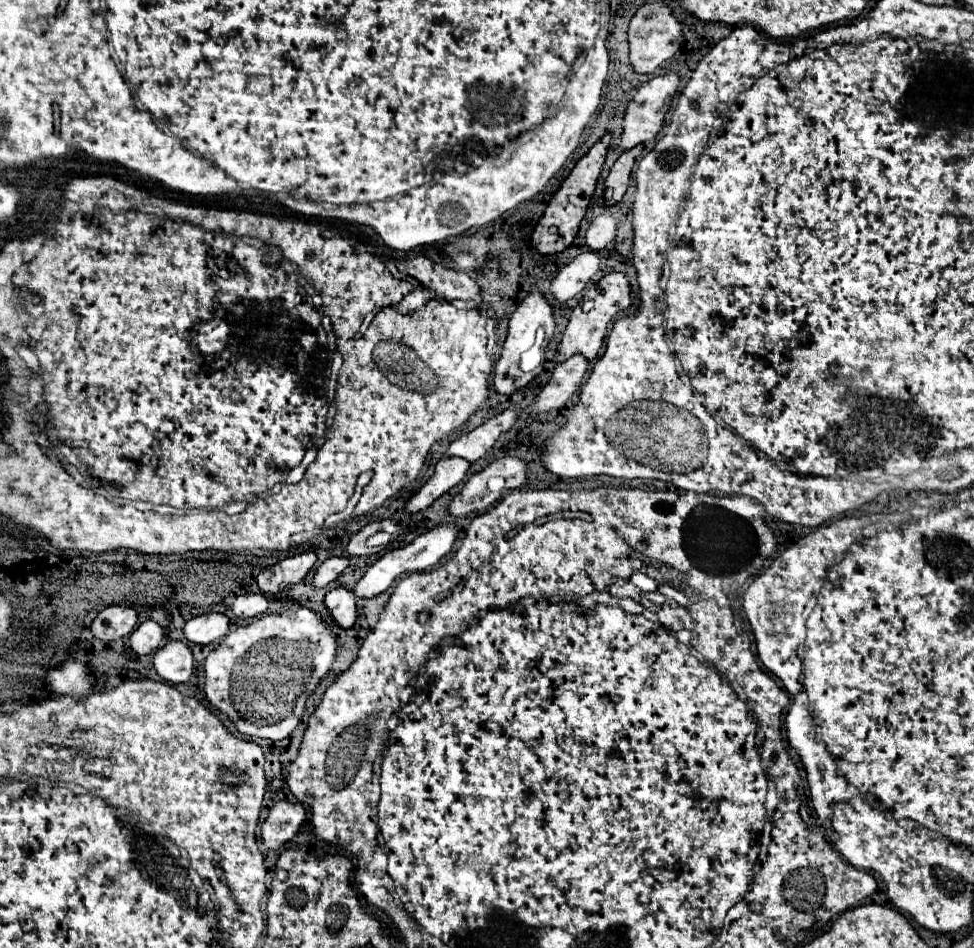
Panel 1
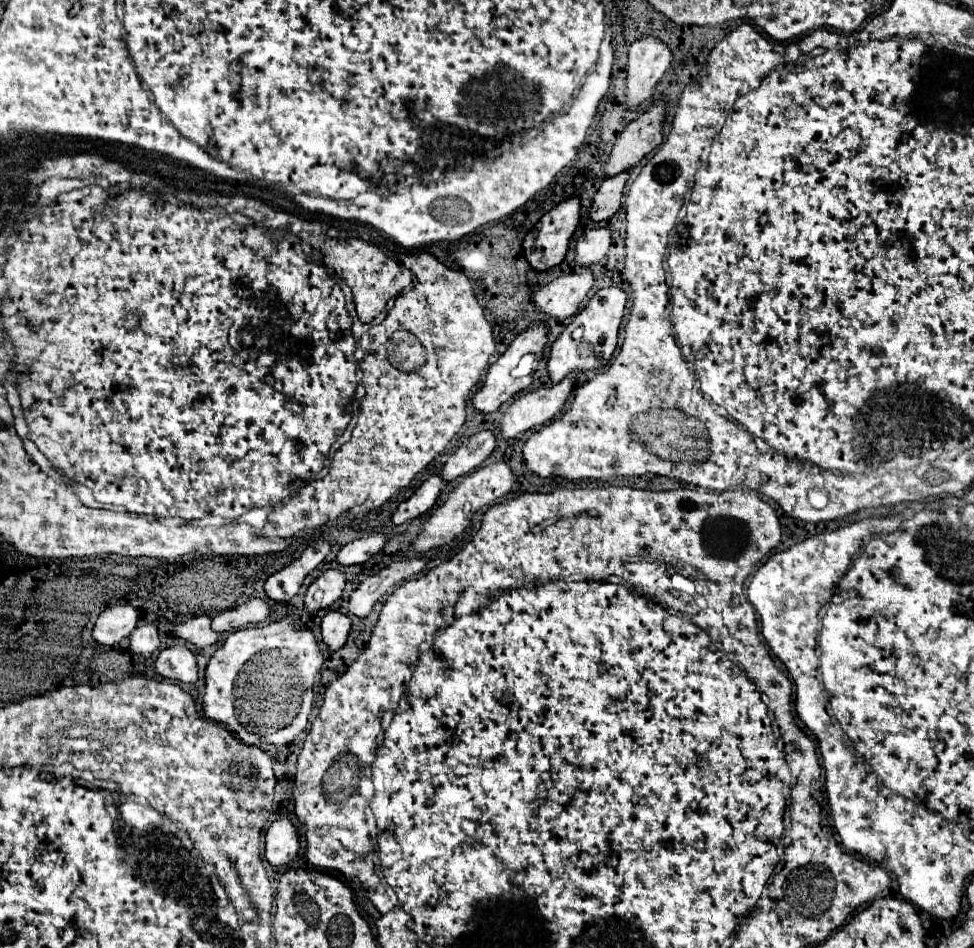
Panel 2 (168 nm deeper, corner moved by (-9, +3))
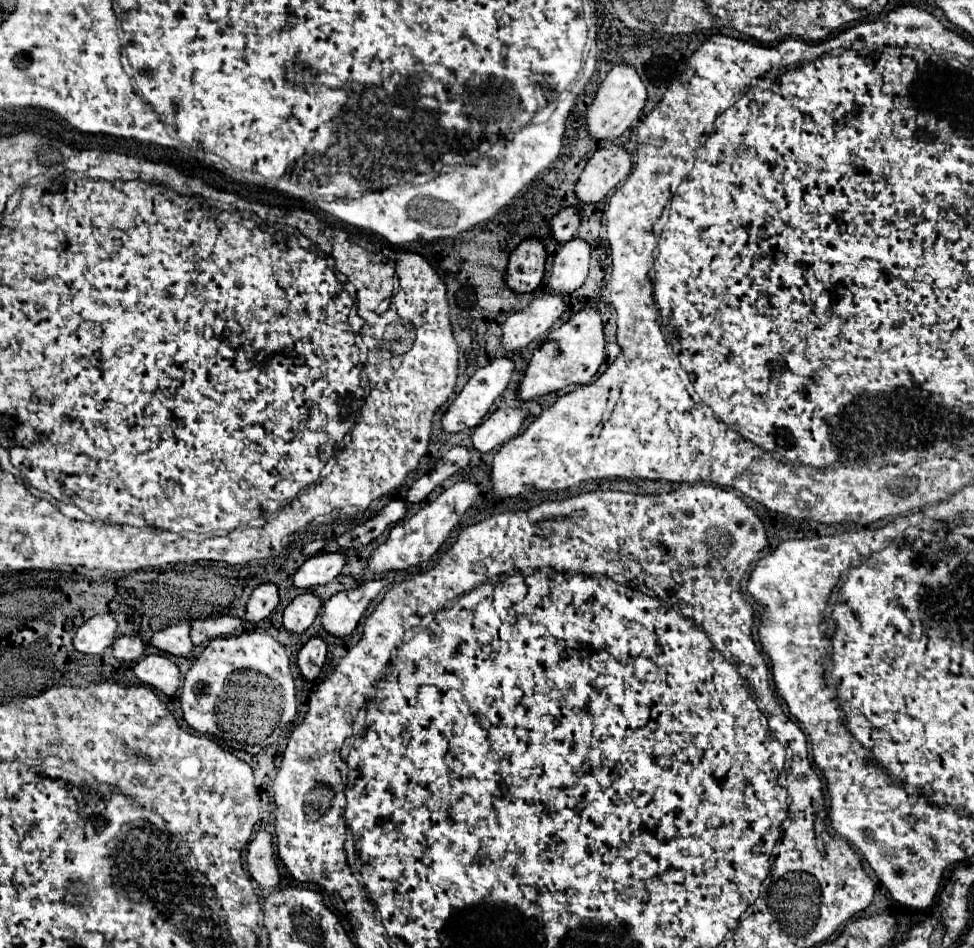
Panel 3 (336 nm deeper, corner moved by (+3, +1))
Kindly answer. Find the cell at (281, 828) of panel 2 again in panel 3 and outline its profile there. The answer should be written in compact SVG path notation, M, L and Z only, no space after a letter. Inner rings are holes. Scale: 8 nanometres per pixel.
M258 832L256 838L248 846L248 874L252 880L260 884L262 890L272 890L278 886L280 876L278 876L278 866L274 858L274 848L272 848L272 836L268 832Z

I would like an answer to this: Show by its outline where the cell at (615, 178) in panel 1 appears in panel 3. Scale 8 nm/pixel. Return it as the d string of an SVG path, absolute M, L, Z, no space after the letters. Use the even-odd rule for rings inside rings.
M566 208L566 210L560 210L550 222L548 222L548 228L550 228L550 234L556 242L568 242L574 238L574 232L578 230L580 226L580 216L576 212L576 208Z

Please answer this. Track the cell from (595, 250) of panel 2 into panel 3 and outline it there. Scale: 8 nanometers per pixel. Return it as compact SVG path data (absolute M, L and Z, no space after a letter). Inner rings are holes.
M578 238L564 242L558 248L548 278L548 290L552 294L570 296L584 284L590 266L590 250L590 244Z

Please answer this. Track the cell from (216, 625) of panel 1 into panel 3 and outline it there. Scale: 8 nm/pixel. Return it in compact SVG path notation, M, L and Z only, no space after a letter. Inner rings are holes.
M176 624L168 626L160 632L156 632L150 640L150 646L154 646L160 652L172 654L172 656L184 656L188 658L192 652L192 642L190 642L190 624Z

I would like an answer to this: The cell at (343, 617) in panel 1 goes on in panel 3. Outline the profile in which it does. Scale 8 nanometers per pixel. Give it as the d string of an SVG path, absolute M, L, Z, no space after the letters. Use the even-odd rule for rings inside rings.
M318 636L310 638L302 650L296 656L296 664L298 664L298 672L306 682L314 682L322 670L326 658L326 642Z

